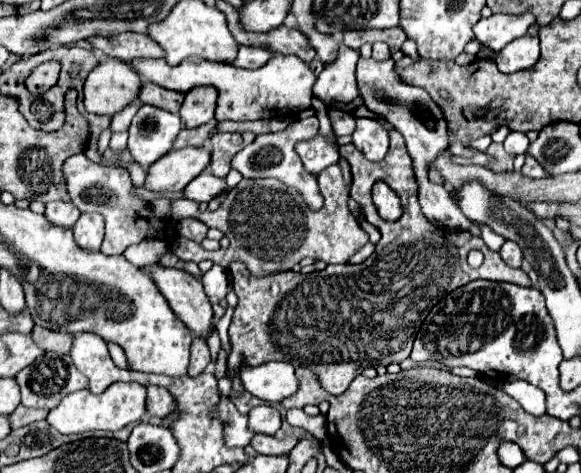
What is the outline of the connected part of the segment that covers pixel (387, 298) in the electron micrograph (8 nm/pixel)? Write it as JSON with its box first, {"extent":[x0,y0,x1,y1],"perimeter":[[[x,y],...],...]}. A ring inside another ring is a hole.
{"extent":[228,131,530,395],"perimeter":[[[398,131],[390,133],[390,149],[378,163],[364,159],[352,143],[340,145],[340,153],[352,167],[350,197],[362,207],[366,221],[382,233],[374,255],[360,265],[328,265],[324,271],[310,275],[284,271],[252,277],[242,263],[232,263],[228,271],[232,275],[232,289],[236,287],[238,307],[228,331],[232,343],[228,355],[230,369],[238,369],[242,355],[252,367],[290,359],[294,367],[312,369],[328,393],[340,395],[362,369],[402,363],[410,357],[412,343],[428,311],[456,287],[474,279],[508,281],[530,287],[528,275],[520,267],[508,267],[500,253],[490,251],[480,237],[468,231],[444,233],[424,217],[418,205],[412,157]],[[378,179],[386,181],[402,201],[404,211],[398,221],[382,219],[374,207],[370,191]],[[470,249],[484,253],[480,269],[468,267],[466,255]]]}

